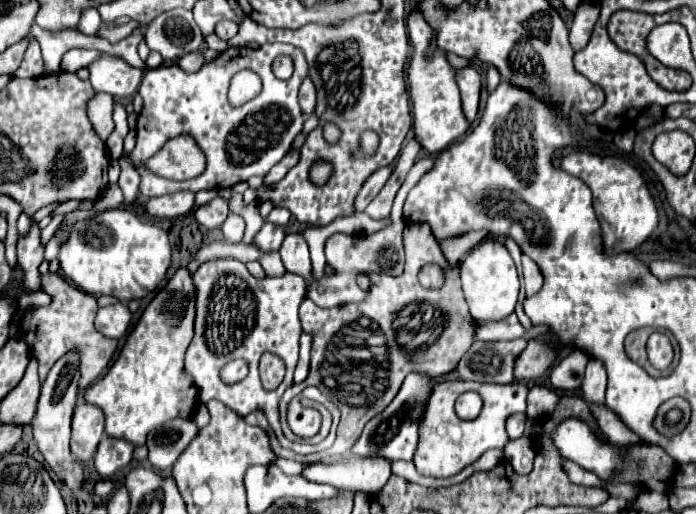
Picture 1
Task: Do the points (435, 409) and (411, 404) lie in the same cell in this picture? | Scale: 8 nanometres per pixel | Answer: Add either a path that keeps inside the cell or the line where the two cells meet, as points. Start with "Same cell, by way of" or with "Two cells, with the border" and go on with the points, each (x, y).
Two cells, with the border (412, 461), (412, 459), (414, 458), (415, 446), (418, 446), (419, 416), (422, 415), (423, 406), (426, 404), (427, 396), (430, 396), (432, 383)

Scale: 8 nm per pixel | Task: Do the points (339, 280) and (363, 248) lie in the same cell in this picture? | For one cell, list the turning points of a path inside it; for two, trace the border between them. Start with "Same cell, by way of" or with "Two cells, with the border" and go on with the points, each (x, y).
Same cell, by way of (348, 266)

